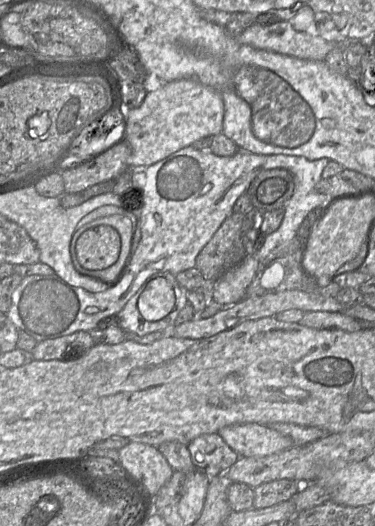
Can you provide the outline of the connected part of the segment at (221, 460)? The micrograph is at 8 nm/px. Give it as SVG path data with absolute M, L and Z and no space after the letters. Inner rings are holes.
M218 433L203 434L187 444L195 468L209 477L225 474L241 457Z

